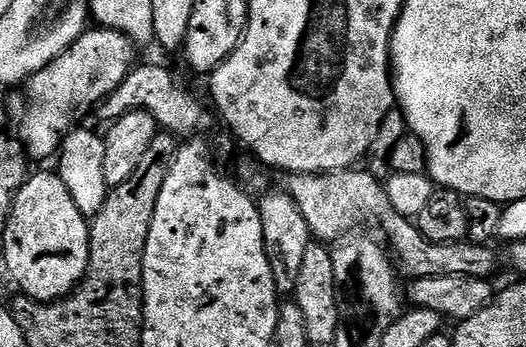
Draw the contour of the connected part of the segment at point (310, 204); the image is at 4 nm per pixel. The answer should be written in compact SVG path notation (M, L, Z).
M347 170L345 172L322 172L318 176L289 173L285 177L285 195L304 214L311 237L318 242L338 242L347 234L353 233L361 224L379 224L386 231L398 260L411 272L411 277L451 276L460 274L468 278L490 280L498 268L498 256L490 244L433 244L424 234L420 234L417 223L392 210L388 202L383 181L377 180L368 170Z

